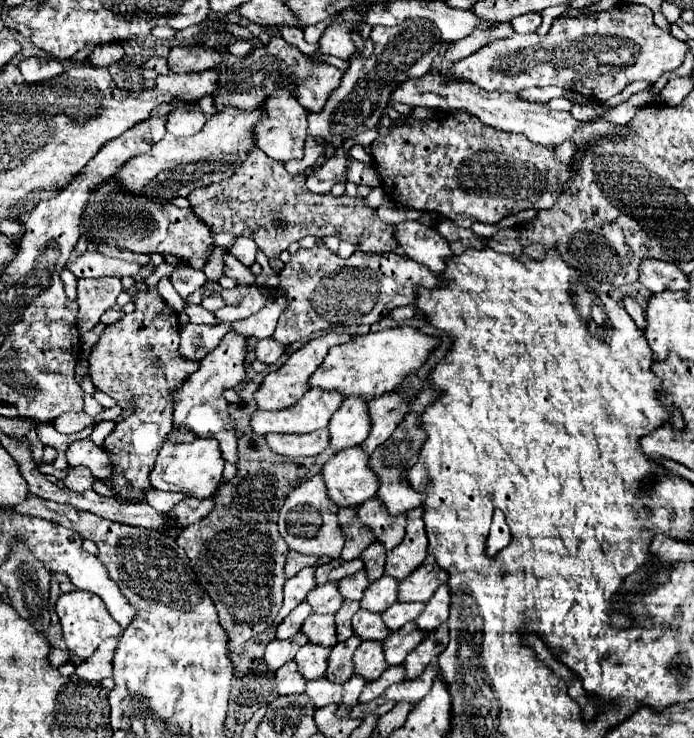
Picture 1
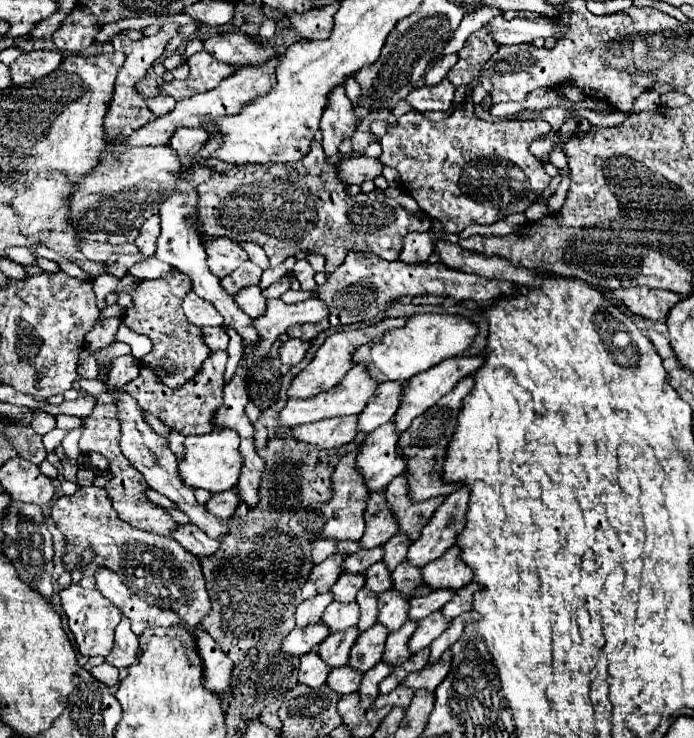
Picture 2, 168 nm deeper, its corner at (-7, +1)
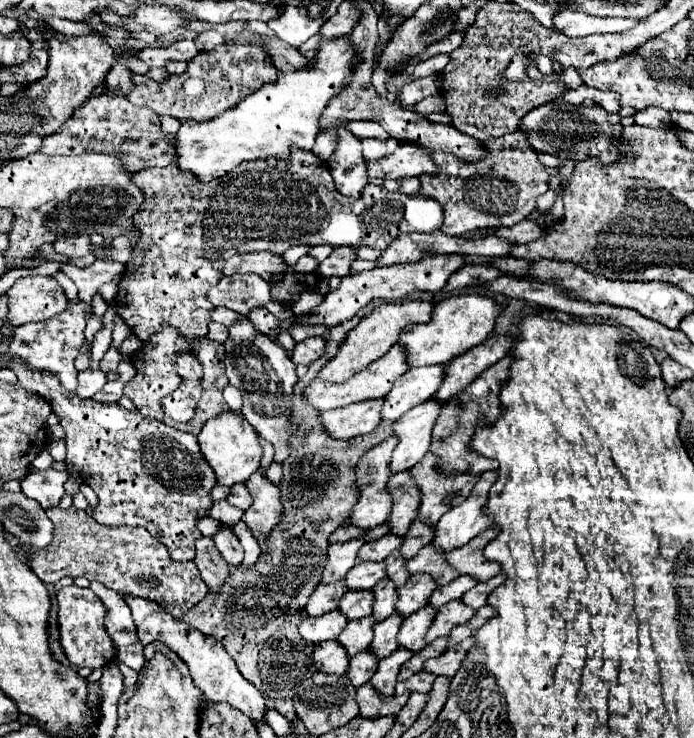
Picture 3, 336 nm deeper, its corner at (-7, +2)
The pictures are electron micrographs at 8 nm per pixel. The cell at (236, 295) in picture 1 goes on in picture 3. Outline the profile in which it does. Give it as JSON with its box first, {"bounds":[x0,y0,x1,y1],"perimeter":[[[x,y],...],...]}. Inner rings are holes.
{"bounds":[249,307,279,339],"perimeter":[[[265,307],[253,309],[249,313],[249,321],[255,323],[255,329],[259,329],[259,333],[267,333],[267,337],[275,339],[279,333],[275,333],[275,329],[279,329],[279,319],[275,315],[271,315]]]}

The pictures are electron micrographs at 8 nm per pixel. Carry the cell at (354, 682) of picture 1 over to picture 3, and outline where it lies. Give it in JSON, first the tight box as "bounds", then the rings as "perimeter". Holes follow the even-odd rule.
{"bounds":[371,647,413,695],"perimeter":[[[399,647],[395,653],[391,653],[389,657],[379,661],[379,669],[377,673],[371,677],[371,685],[383,693],[383,695],[393,695],[395,693],[395,685],[397,685],[397,673],[401,669],[401,665],[405,661],[409,661],[413,657],[413,653],[409,649]]]}

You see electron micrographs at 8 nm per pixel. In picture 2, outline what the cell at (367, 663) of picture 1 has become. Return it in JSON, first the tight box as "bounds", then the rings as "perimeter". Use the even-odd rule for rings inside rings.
{"bounds":[381,620,417,666],"perimeter":[[[407,620],[397,632],[391,632],[387,636],[387,642],[385,642],[385,650],[383,650],[383,658],[381,662],[389,664],[389,666],[401,666],[403,662],[409,660],[409,650],[407,650],[407,640],[411,638],[411,634],[415,632],[417,628],[417,622],[411,622]]]}

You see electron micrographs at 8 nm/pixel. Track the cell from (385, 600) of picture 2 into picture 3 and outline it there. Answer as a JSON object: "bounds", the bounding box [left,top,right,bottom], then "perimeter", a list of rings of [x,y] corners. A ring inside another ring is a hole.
{"bounds":[395,573,439,617],"perimeter":[[[417,573],[417,575],[411,575],[409,581],[397,589],[399,593],[399,601],[395,605],[395,609],[409,617],[411,613],[419,611],[421,607],[427,605],[431,593],[437,589],[439,585],[435,585],[435,581],[431,581],[431,577],[427,577],[427,573]]]}

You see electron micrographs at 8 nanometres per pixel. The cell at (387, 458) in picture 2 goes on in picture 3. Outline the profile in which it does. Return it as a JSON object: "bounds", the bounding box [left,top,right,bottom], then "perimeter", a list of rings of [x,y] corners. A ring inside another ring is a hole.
{"bounds":[391,399,443,473],"perimeter":[[[431,399],[427,403],[413,407],[409,413],[405,413],[401,419],[395,421],[393,435],[399,439],[399,443],[391,459],[393,473],[411,469],[411,465],[421,461],[421,457],[429,451],[431,431],[439,417],[441,407],[443,401]]]}

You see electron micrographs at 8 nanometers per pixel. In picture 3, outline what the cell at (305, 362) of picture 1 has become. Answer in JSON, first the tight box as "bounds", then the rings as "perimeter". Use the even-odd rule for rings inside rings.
{"bounds":[317,301,435,381],"perimeter":[[[403,301],[395,305],[385,303],[385,305],[375,307],[369,315],[361,319],[361,323],[353,331],[349,331],[349,337],[339,347],[339,353],[335,355],[335,359],[331,359],[317,377],[327,379],[327,381],[347,381],[349,377],[365,369],[369,363],[383,357],[399,341],[399,333],[403,327],[415,325],[415,323],[427,323],[433,315],[433,307],[435,303],[431,301]]]}

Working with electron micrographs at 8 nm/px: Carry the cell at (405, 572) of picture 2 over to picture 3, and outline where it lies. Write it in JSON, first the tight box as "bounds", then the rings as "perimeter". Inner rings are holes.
{"bounds":[407,545,459,583],"perimeter":[[[433,545],[423,547],[413,559],[409,559],[407,569],[411,571],[411,575],[431,573],[435,579],[441,579],[443,575],[447,575],[447,583],[451,583],[453,579],[459,577],[459,573],[455,573],[451,569],[451,565],[447,565],[445,553],[439,553],[439,549],[435,549]]]}

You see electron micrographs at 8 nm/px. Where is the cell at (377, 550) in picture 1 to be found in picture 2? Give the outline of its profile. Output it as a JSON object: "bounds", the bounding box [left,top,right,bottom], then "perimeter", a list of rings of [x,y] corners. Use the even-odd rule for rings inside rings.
{"bounds":[383,532,411,572],"perimeter":[[[397,532],[385,546],[385,556],[383,556],[383,562],[387,564],[387,568],[393,572],[397,564],[401,564],[405,560],[405,554],[407,554],[407,548],[409,548],[411,540],[407,540],[401,532]]]}

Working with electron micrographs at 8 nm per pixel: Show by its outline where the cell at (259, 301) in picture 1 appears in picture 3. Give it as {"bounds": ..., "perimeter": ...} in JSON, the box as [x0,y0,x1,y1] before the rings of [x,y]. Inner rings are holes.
{"bounds":[295,255,319,273],"perimeter":[[[305,255],[305,257],[301,257],[301,259],[297,261],[295,271],[297,271],[297,273],[311,273],[311,271],[315,271],[317,267],[319,267],[319,261],[317,261],[315,257],[311,257],[311,255]]]}

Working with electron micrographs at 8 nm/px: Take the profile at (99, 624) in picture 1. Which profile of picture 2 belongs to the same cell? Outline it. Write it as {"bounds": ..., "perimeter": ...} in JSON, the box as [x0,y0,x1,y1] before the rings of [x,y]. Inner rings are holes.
{"bounds":[59,584,121,658],"perimeter":[[[71,584],[69,588],[61,590],[59,596],[61,596],[63,612],[69,618],[69,630],[75,636],[79,652],[89,658],[91,656],[107,656],[113,648],[113,632],[121,618],[119,608],[115,608],[115,604],[109,602],[99,590],[85,590],[77,584]]]}

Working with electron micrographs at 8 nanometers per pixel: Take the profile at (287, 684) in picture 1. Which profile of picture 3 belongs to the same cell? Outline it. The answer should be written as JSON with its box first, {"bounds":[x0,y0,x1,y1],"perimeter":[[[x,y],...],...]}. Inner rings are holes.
{"bounds":[313,639,349,675],"perimeter":[[[329,639],[325,643],[319,643],[313,653],[313,661],[319,671],[323,673],[335,673],[335,675],[345,675],[349,657],[347,651],[339,645],[337,639]]]}

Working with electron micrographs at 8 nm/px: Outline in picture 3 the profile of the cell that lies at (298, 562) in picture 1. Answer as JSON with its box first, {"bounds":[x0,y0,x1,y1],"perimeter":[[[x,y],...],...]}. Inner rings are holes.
{"bounds":[331,525,367,543],"perimeter":[[[343,525],[343,527],[339,527],[333,535],[331,535],[331,543],[345,543],[345,541],[351,541],[351,539],[355,539],[355,537],[361,537],[361,535],[367,535],[367,531],[363,531],[363,529],[359,529],[359,527],[355,527],[355,525]]]}

